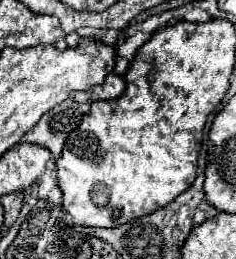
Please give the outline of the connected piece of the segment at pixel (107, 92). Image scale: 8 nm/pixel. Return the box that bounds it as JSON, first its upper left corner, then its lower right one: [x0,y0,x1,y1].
[73,75,125,103]

